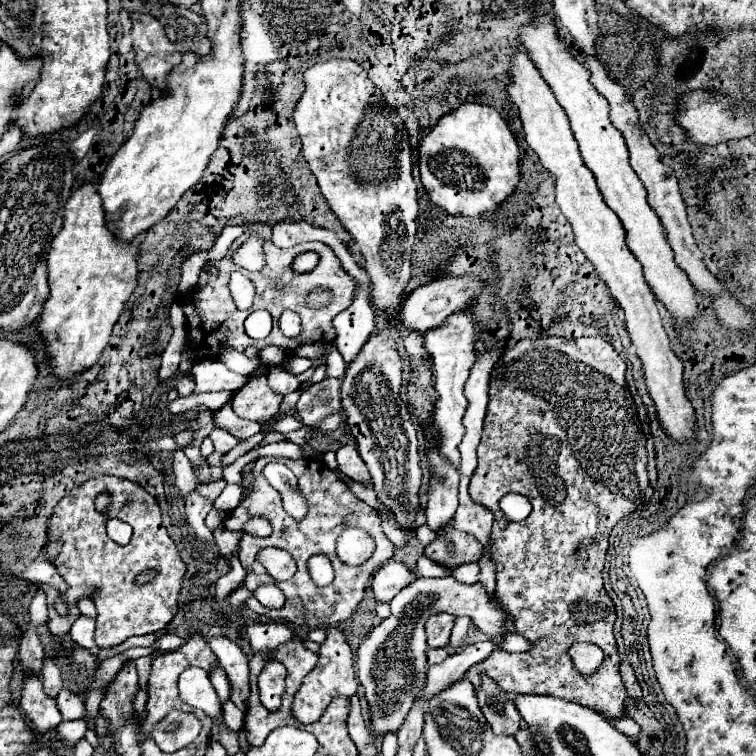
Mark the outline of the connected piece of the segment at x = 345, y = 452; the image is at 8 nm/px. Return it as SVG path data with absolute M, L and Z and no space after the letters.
M346 429L346 437L350 437L348 443L342 445L342 447L338 449L338 453L336 453L336 457L338 457L338 467L340 467L348 477L352 477L354 481L370 481L370 473L368 473L368 469L366 469L366 463L362 461L360 453L358 453L358 447L356 447L356 441L352 439L352 433L350 433L348 429Z

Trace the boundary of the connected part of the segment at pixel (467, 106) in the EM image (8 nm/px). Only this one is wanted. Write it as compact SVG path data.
M462 103L454 111L440 117L438 123L424 135L418 149L420 179L430 201L442 207L450 215L466 215L466 217L490 215L496 209L496 205L500 205L516 189L516 183L520 179L518 161L520 151L506 121L494 107L480 103Z

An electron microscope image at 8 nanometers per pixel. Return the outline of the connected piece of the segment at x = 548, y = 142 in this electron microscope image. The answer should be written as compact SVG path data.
M512 49L512 53L508 55L508 61L510 61L510 77L508 77L506 91L512 103L520 111L526 143L540 157L540 163L550 173L556 175L556 203L574 229L576 245L592 261L596 273L606 281L612 297L616 299L616 303L626 315L626 329L636 347L636 355L642 361L646 387L656 405L658 421L662 423L662 429L676 443L688 443L690 439L696 437L698 427L696 427L694 407L690 399L686 397L684 383L682 383L682 361L676 357L672 349L670 337L662 325L656 297L642 275L642 267L632 255L632 251L626 247L624 227L620 219L616 217L616 213L604 203L596 187L596 179L592 171L582 163L576 139L568 125L568 117L558 105L552 89L542 79L536 65L520 49Z

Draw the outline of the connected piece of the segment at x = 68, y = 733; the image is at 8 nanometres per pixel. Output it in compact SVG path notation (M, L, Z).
M76 719L76 721L62 721L56 727L56 735L60 737L60 743L64 747L74 747L74 743L78 739L82 739L86 733L86 721L84 719Z

